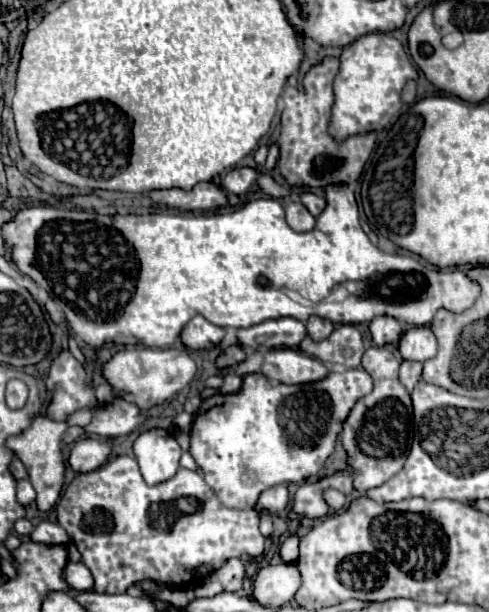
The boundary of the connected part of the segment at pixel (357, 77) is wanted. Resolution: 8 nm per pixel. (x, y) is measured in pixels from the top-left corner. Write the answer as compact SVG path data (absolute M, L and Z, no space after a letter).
M368 33L346 45L340 55L340 71L334 77L334 105L328 133L342 143L352 135L382 131L402 109L404 85L416 79L418 71L404 45L388 33Z

